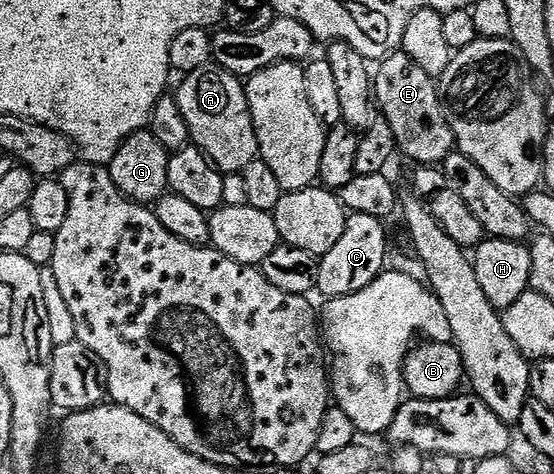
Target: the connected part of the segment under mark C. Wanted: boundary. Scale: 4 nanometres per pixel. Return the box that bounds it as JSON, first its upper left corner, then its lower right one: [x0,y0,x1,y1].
[317,214,387,300]

